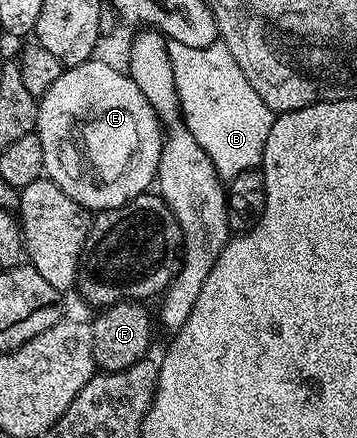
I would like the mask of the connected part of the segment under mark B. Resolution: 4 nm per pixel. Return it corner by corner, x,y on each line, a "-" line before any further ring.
171,40
168,45
181,118
195,142
211,158
217,175
228,182
239,174
254,171
263,158
275,113
255,94
255,86
247,82
247,74
239,70
239,62
231,58
231,50
225,44
218,42
196,48

